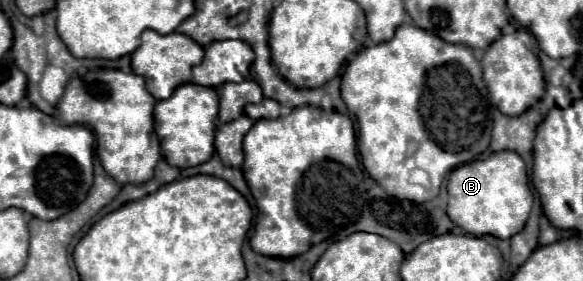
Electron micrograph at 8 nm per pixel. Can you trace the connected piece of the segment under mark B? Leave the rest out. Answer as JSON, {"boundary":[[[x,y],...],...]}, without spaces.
{"boundary":[[[503,151],[491,153],[487,159],[477,159],[467,165],[459,165],[451,171],[447,181],[449,203],[447,215],[469,235],[493,235],[509,239],[523,231],[533,205],[533,193],[529,187],[527,167],[517,153]]]}

